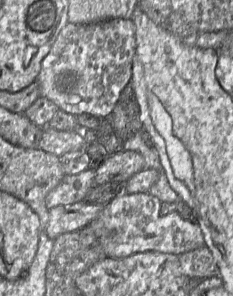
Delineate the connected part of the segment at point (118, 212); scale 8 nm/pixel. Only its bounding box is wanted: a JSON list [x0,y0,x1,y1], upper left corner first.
[88,193,205,258]

